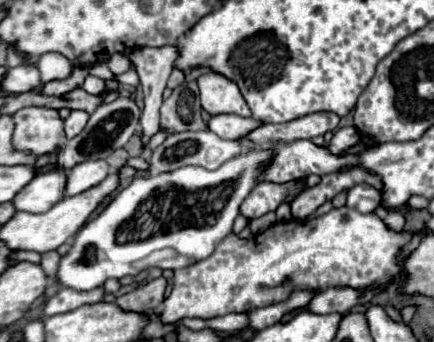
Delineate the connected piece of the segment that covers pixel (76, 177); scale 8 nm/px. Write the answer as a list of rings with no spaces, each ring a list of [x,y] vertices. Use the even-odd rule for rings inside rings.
[[[83,161],[75,165],[67,175],[65,195],[79,195],[99,185],[109,173],[111,173],[111,167],[107,165],[107,161]]]

